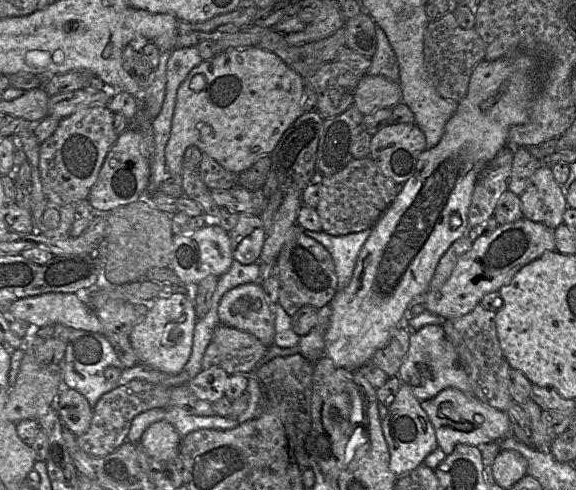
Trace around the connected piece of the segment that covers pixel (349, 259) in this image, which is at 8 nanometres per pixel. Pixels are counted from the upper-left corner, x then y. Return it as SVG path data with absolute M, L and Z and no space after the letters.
M371 229L344 236L333 236L325 232L303 230L310 238L321 243L330 253L337 276L337 291L350 282L358 255L371 234Z

